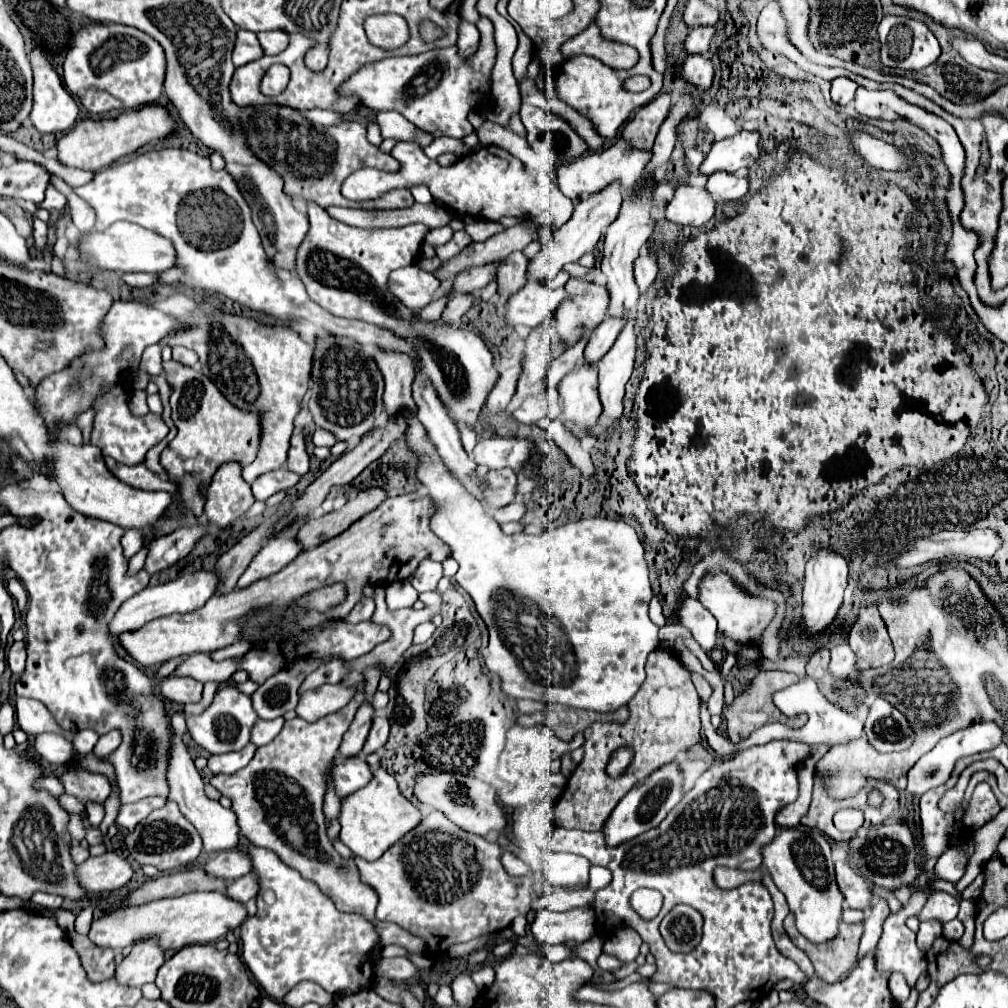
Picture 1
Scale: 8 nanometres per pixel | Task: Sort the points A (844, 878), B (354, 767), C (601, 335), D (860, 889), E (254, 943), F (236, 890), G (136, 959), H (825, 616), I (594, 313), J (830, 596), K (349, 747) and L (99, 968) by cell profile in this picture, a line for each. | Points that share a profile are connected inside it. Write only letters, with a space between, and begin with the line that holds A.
A D
B
C
E
F
G
H J
I
K
L

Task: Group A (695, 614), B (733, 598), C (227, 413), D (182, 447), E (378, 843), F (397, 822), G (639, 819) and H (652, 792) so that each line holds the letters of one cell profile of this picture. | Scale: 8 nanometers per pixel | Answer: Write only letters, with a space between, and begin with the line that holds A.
A
B
C D
E F
G H

